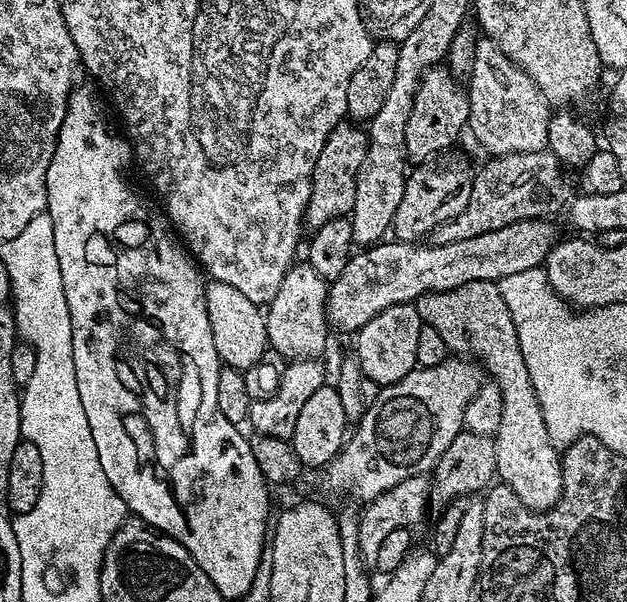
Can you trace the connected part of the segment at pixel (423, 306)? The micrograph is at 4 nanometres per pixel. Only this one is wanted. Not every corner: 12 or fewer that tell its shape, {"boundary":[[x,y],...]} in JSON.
{"boundary":[[498,283],[415,305],[449,352],[499,388],[496,477],[528,510],[563,492],[515,323]]}

